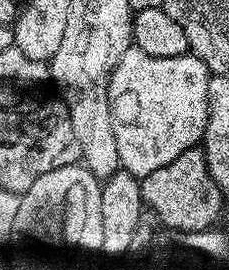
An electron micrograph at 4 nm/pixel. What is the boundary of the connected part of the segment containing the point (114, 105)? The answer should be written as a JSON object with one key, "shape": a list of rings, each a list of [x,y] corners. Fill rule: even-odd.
{"shape":[[[131,45],[127,53],[119,57],[119,65],[115,65],[111,73],[109,100],[115,142],[119,145],[124,170],[143,177],[147,173],[155,173],[155,169],[163,169],[163,165],[171,165],[179,153],[187,153],[187,149],[198,146],[198,136],[196,139],[189,135],[187,124],[169,120],[172,115],[185,115],[189,111],[188,105],[177,99],[184,97],[185,91],[181,86],[185,83],[185,75],[192,71],[205,76],[210,74],[207,64],[192,53],[179,57],[151,57],[151,53],[143,53]],[[173,83],[177,88],[173,88]]]}

